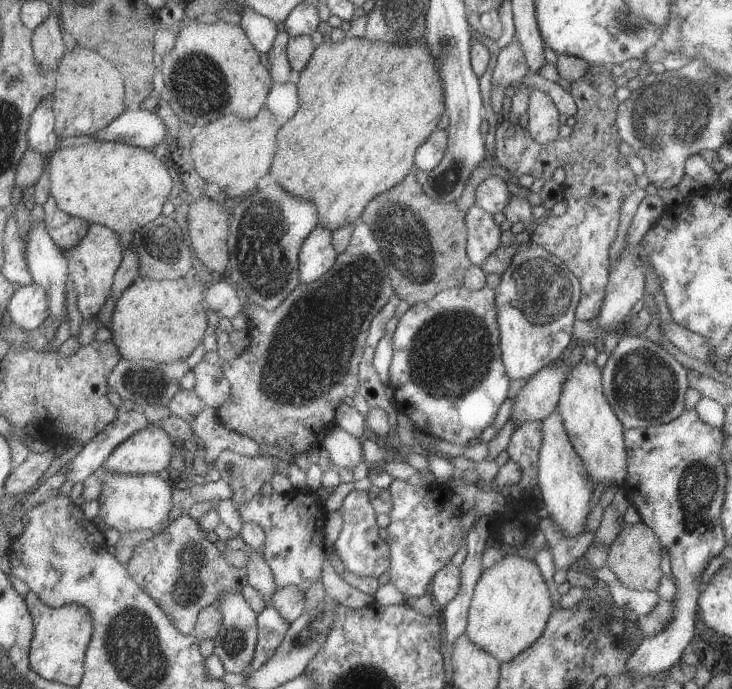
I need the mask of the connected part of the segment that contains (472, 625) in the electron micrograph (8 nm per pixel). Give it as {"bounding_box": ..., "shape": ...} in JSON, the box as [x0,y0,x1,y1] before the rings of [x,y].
{"bounding_box":[466,554,553,663],"shape":[[[516,554],[504,555],[492,567],[484,569],[475,584],[466,632],[478,647],[493,654],[501,663],[508,662],[542,636],[553,611],[550,588],[536,561]]]}

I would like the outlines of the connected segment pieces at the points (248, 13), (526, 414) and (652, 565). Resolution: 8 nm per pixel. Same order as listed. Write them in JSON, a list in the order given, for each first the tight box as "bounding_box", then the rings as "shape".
[{"bounding_box":[242,7,279,54],"shape":[[[245,7],[243,10],[242,26],[251,36],[252,42],[260,52],[267,54],[275,47],[276,39],[279,38],[278,23],[263,14],[254,7]]]},{"bounding_box":[511,341,584,424],"shape":[[[577,341],[576,346],[572,345],[560,362],[541,368],[513,397],[511,418],[514,424],[543,421],[556,413],[567,372],[584,359],[582,344]]]},{"bounding_box":[606,520,664,591],"shape":[[[640,520],[622,528],[618,538],[610,545],[606,564],[626,587],[637,591],[656,591],[660,579],[664,576],[660,569],[660,561],[664,553],[664,547],[655,532]]]}]

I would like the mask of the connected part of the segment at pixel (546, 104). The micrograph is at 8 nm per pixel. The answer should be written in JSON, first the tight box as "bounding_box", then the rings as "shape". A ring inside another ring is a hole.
{"bounding_box":[527,89,560,144],"shape":[[[538,89],[532,90],[527,113],[529,116],[527,129],[537,143],[548,144],[558,138],[560,112],[550,95]]]}

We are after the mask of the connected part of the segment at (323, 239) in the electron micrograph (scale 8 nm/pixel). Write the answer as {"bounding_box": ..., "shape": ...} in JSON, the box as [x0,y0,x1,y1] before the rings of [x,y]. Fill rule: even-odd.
{"bounding_box":[301,225,339,283],"shape":[[[320,225],[308,237],[301,252],[301,277],[304,283],[317,281],[336,266],[339,249],[335,245],[335,231]]]}

